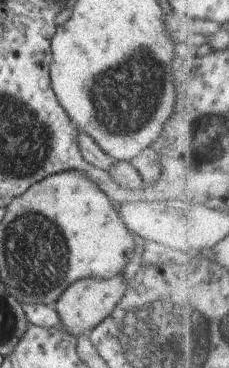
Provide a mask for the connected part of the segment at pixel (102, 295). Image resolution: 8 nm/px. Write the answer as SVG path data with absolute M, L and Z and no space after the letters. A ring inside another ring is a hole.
M121 271L111 275L111 278L87 277L73 282L73 284L67 286L53 303L53 307L58 312L60 318L59 323L65 327L66 333L78 338L79 335L83 334L83 330L91 330L106 316L111 314L115 305L121 300L125 288L126 282Z

